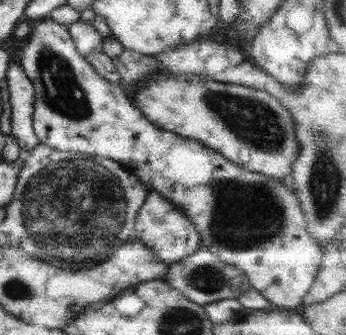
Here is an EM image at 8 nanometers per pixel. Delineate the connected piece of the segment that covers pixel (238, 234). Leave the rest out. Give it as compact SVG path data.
M45 19L42 23L36 23L34 29L30 29L30 34L27 36L26 46L22 49L21 64L23 65L24 72L30 80L32 80L32 86L36 91L36 101L34 101L34 111L32 115L33 119L33 130L38 139L38 142L46 144L52 149L60 151L73 151L80 152L81 154L90 154L105 158L110 158L117 161L125 170L137 176L142 180L142 183L150 191L156 191L169 199L170 202L175 203L186 215L188 219L191 219L198 231L198 235L201 237L201 243L203 247L206 247L208 251L212 251L216 257L220 257L222 263L228 263L236 269L240 269L246 277L248 277L250 285L256 291L259 291L264 298L271 301L271 303L277 309L283 309L286 311L293 311L302 307L302 297L310 291L312 284L316 280L316 276L321 265L322 259L322 246L318 244L318 241L308 233L306 227L306 220L302 213L302 206L298 202L296 194L288 189L286 185L280 179L272 179L268 175L260 175L254 171L248 171L248 168L234 165L232 161L228 161L224 155L210 149L207 145L199 143L194 139L183 138L178 135L175 131L169 132L160 129L152 122L146 119L146 116L132 103L132 99L127 95L126 91L123 90L123 86L112 83L103 76L98 74L96 70L85 60L85 57L80 55L80 52L74 45L74 40L70 36L70 32L67 25L60 25L60 23L54 22L54 20Z

